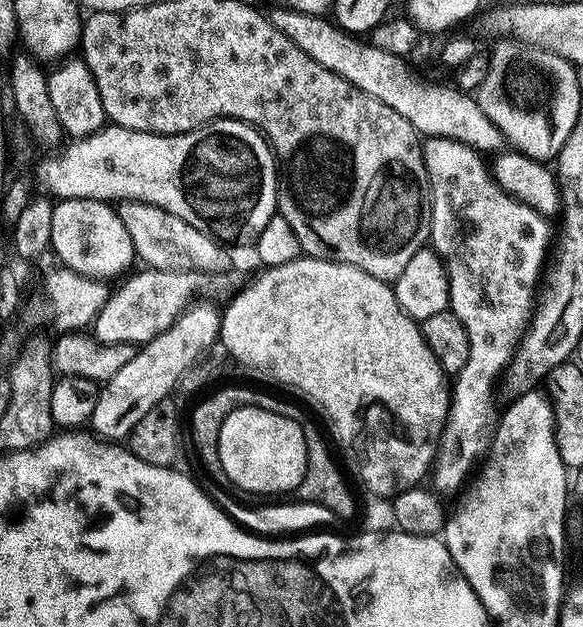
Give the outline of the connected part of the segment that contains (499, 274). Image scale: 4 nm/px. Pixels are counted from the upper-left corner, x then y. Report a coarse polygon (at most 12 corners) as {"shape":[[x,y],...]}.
{"shape":[[425,137],[427,228],[469,340],[431,466],[490,452],[550,218]]}

